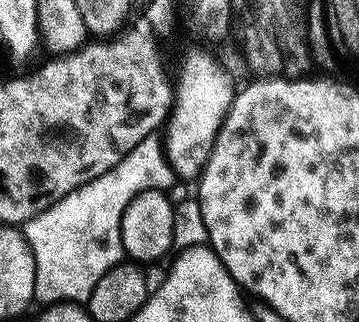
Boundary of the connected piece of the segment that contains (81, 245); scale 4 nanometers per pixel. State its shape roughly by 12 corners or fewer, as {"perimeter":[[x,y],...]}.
{"perimeter":[[144,137],[24,231],[35,299],[85,303],[123,259],[121,218],[176,173]]}

